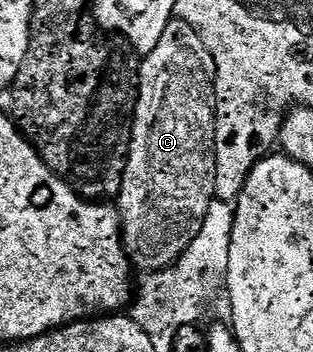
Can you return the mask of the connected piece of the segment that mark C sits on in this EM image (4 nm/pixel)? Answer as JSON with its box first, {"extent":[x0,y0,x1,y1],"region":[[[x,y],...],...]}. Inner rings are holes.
{"extent":[116,18,218,274],"region":[[[177,18],[164,30],[156,50],[145,53],[138,70],[138,105],[130,135],[130,156],[116,197],[122,219],[122,245],[131,265],[142,274],[162,272],[191,251],[194,239],[206,224],[206,215],[216,203],[216,106],[218,67],[200,34]]]}

